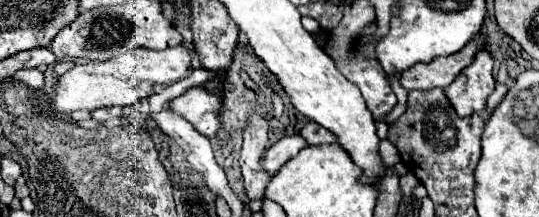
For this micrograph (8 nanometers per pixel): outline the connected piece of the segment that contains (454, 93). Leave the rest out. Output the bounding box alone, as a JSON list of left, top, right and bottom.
[444,50,496,118]

